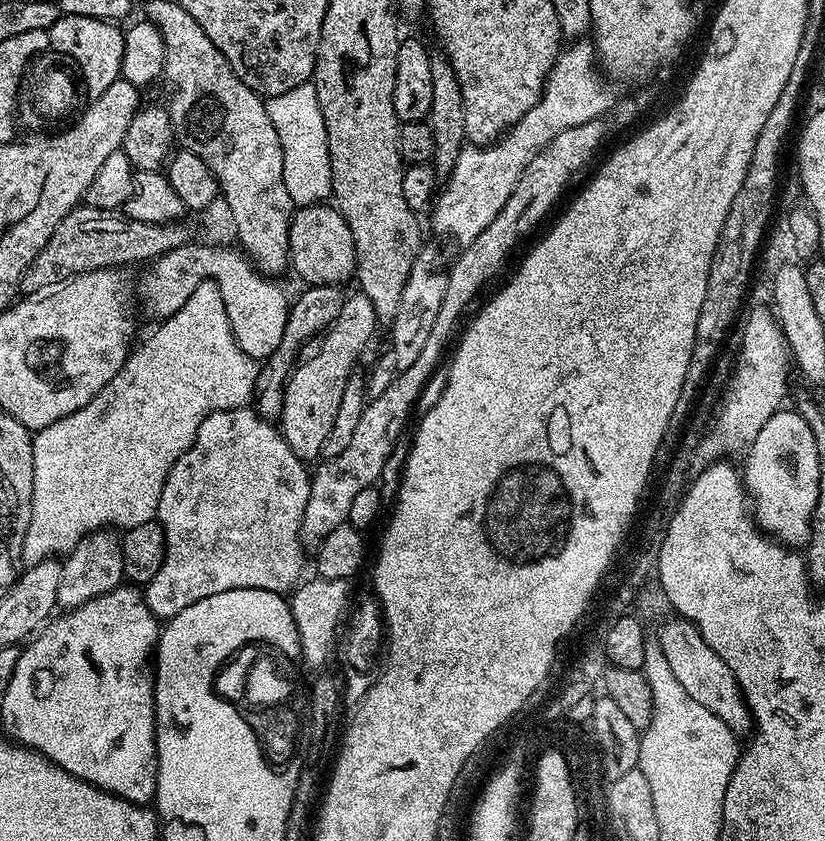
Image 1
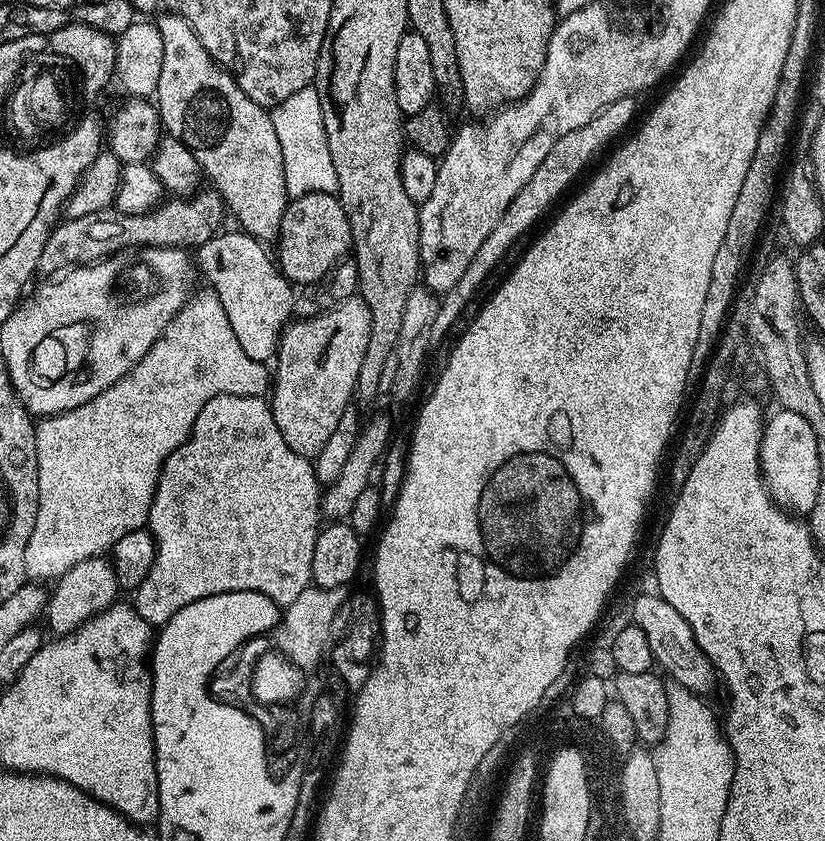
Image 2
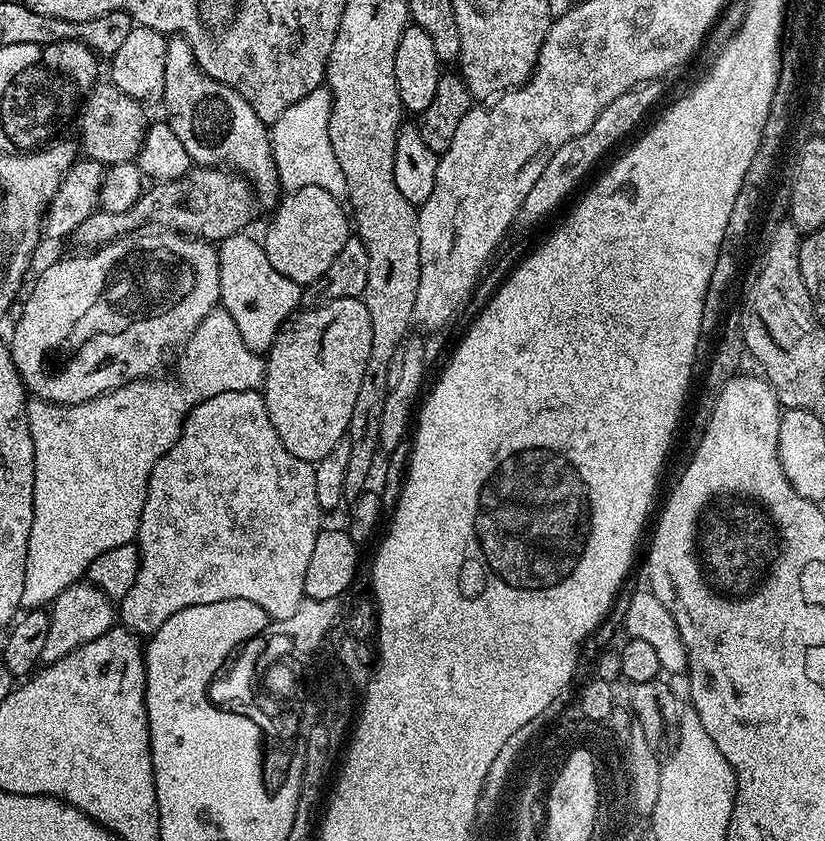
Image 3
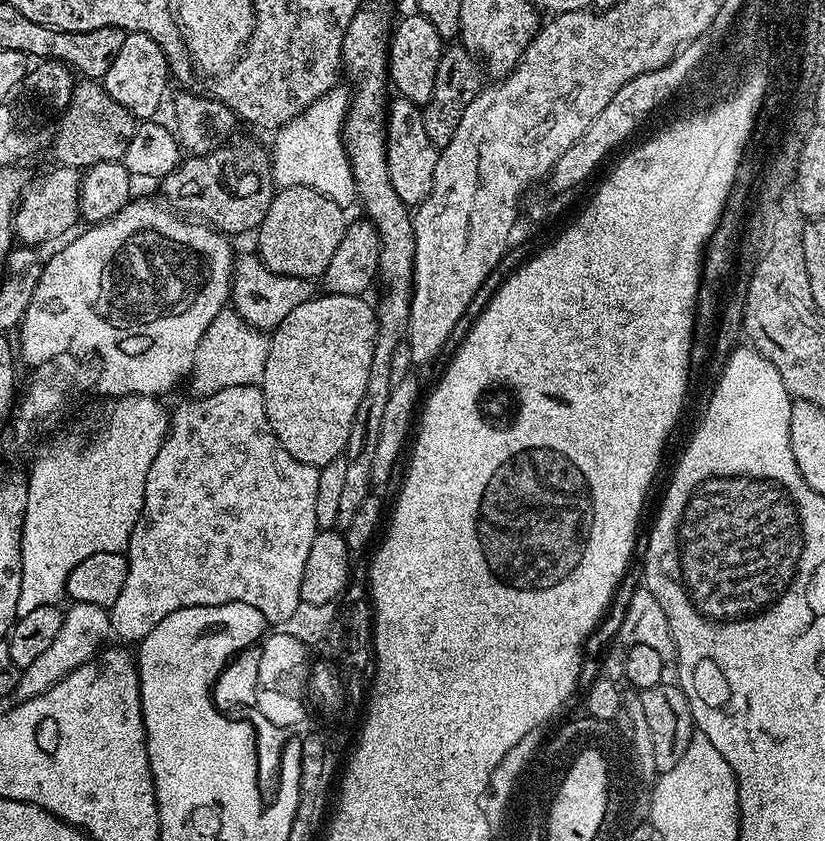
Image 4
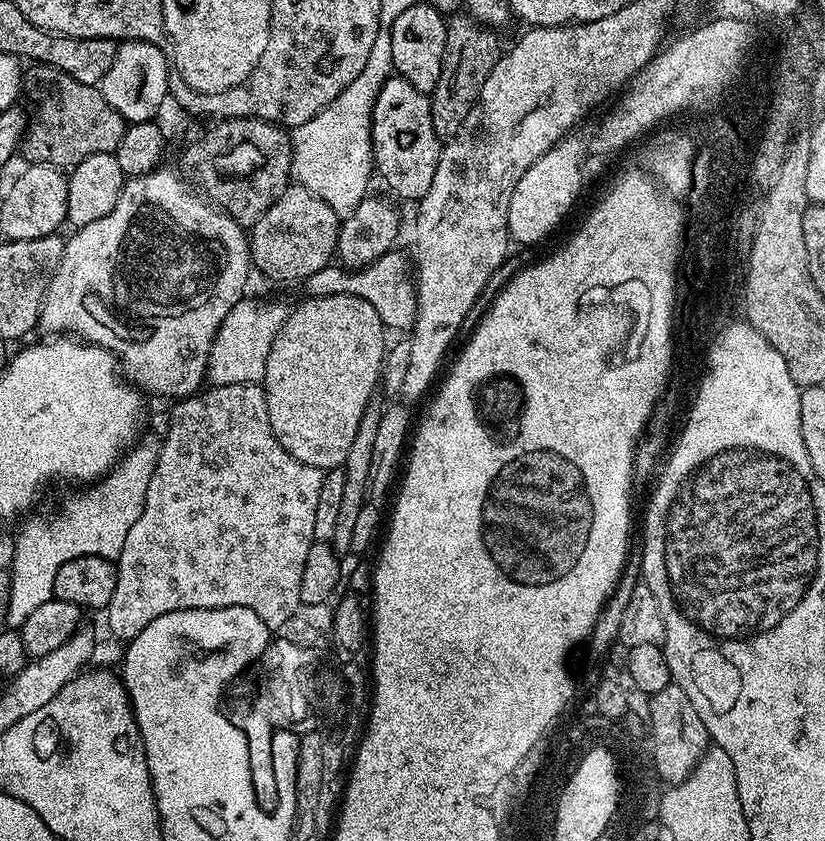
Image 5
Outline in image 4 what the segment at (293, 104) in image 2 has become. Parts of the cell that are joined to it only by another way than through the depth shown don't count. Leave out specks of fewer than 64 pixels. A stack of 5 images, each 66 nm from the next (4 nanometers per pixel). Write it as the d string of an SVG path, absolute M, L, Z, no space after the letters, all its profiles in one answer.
M342 84L336 85L322 98L316 99L304 114L292 119L286 126L275 131L274 146L270 152L272 158L272 175L275 185L280 188L290 186L310 186L319 192L326 194L332 201L337 202L340 208L349 209L356 199L356 183L354 182L353 170L349 164L348 155L345 152L343 140L343 123L348 112L351 91Z

